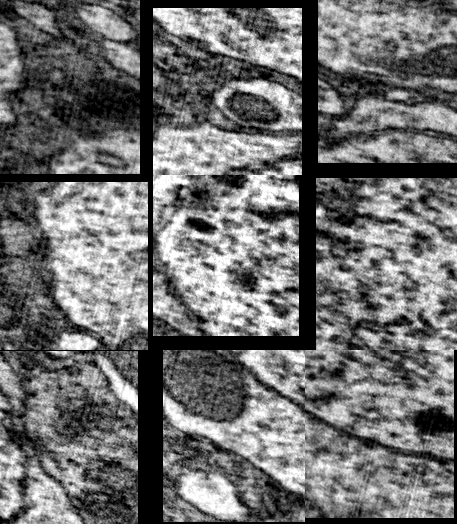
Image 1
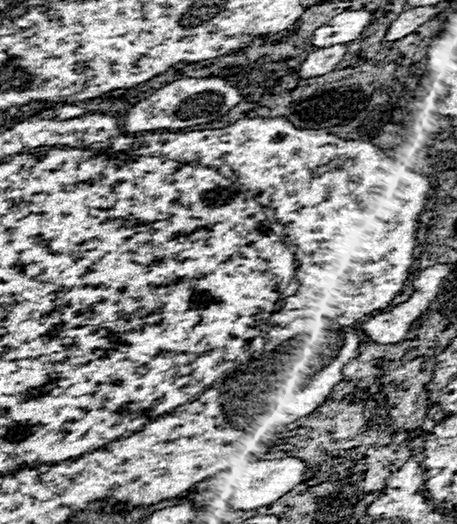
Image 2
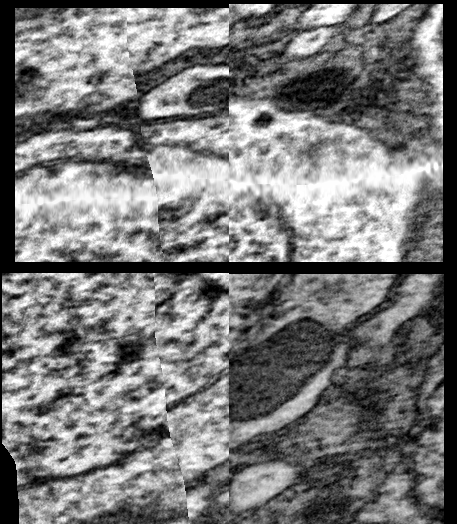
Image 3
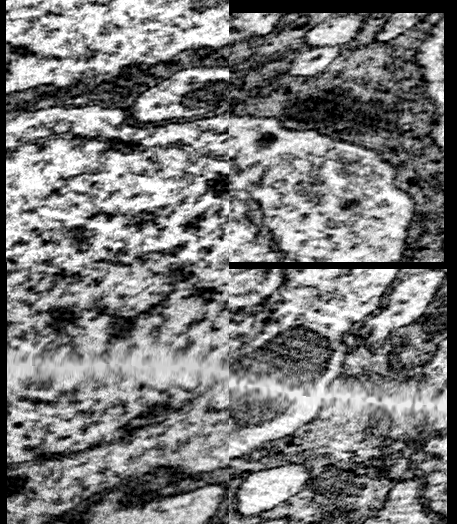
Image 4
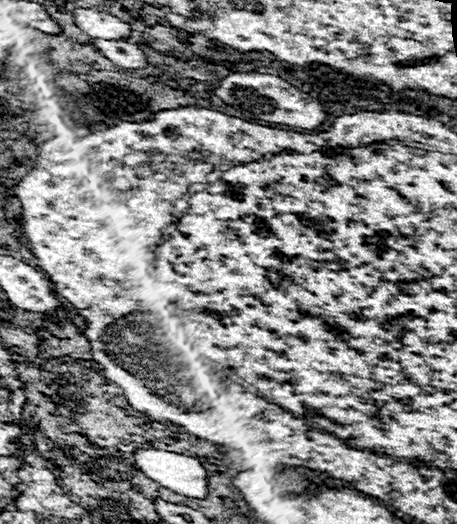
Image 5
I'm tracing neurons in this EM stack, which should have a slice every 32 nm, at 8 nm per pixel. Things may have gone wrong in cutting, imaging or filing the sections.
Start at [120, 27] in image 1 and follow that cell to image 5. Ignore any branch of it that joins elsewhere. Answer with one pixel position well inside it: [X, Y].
[98, 25]

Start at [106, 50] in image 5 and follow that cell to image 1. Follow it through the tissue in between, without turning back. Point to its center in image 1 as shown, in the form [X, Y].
[122, 57]

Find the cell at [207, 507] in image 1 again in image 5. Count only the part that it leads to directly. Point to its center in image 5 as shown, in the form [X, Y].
[181, 475]

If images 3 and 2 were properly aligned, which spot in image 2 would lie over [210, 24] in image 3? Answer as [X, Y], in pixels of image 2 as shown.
[198, 36]

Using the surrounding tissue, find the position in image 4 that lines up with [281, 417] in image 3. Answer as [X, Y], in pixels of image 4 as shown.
[286, 424]

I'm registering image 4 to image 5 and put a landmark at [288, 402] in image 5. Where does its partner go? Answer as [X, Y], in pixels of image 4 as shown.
[184, 395]

